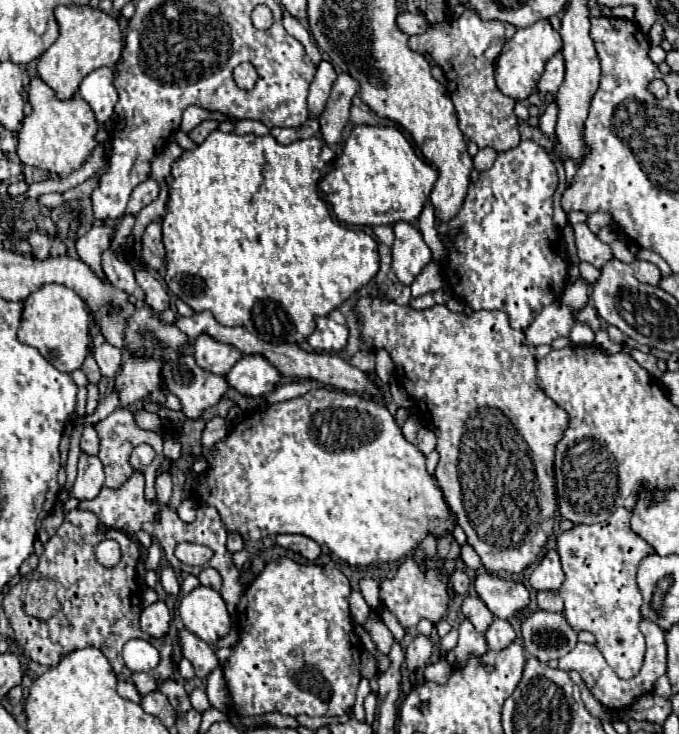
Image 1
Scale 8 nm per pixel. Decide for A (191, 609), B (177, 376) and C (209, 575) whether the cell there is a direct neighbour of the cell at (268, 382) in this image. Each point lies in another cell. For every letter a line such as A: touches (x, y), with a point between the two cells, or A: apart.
A: apart
B: touches (227, 381)
C: apart

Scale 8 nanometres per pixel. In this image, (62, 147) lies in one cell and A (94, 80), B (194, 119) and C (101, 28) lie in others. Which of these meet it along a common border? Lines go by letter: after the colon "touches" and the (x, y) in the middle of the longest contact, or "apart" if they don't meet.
A: touches (89, 108)
B: apart
C: touches (54, 89)

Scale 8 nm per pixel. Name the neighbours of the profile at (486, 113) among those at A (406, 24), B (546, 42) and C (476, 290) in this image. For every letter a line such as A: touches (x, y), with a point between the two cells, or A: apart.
A: touches (421, 32)
B: touches (495, 76)
C: touches (511, 148)

